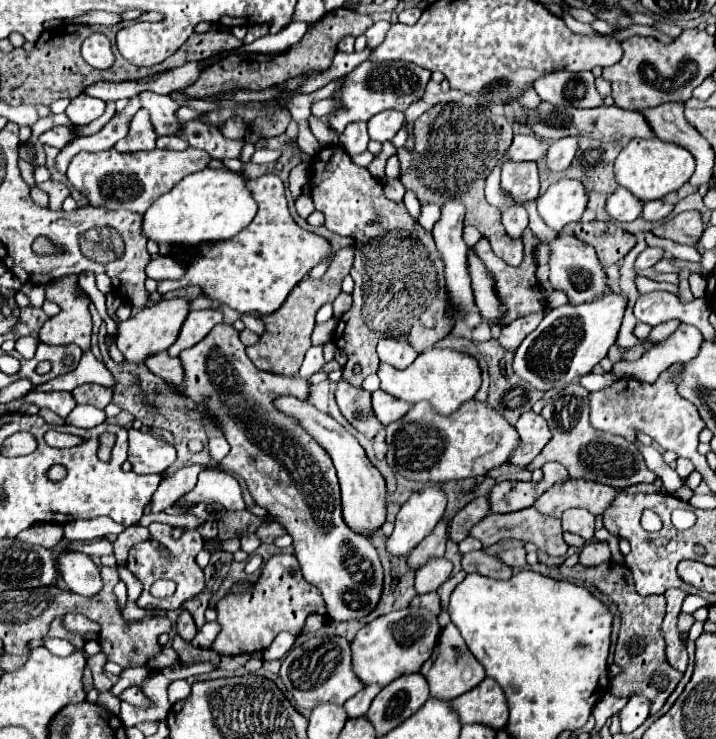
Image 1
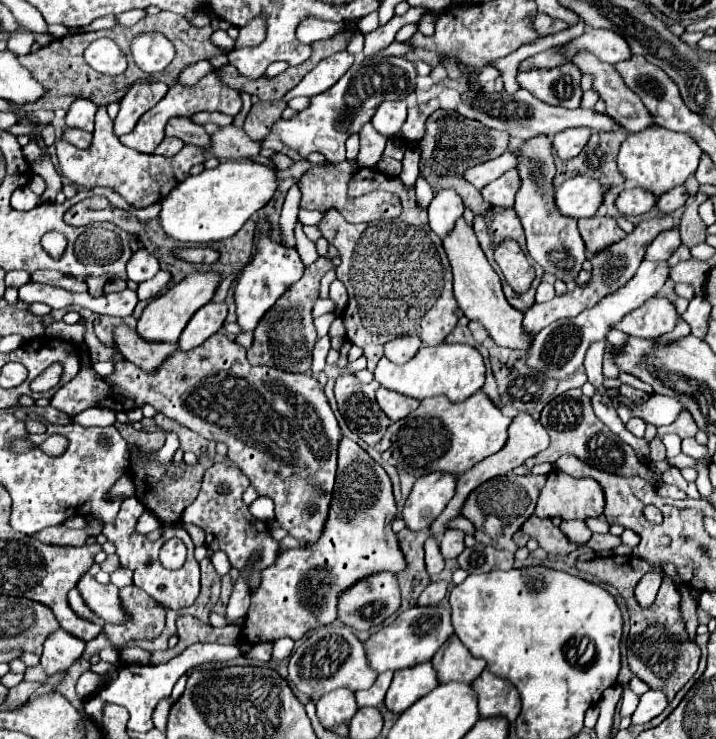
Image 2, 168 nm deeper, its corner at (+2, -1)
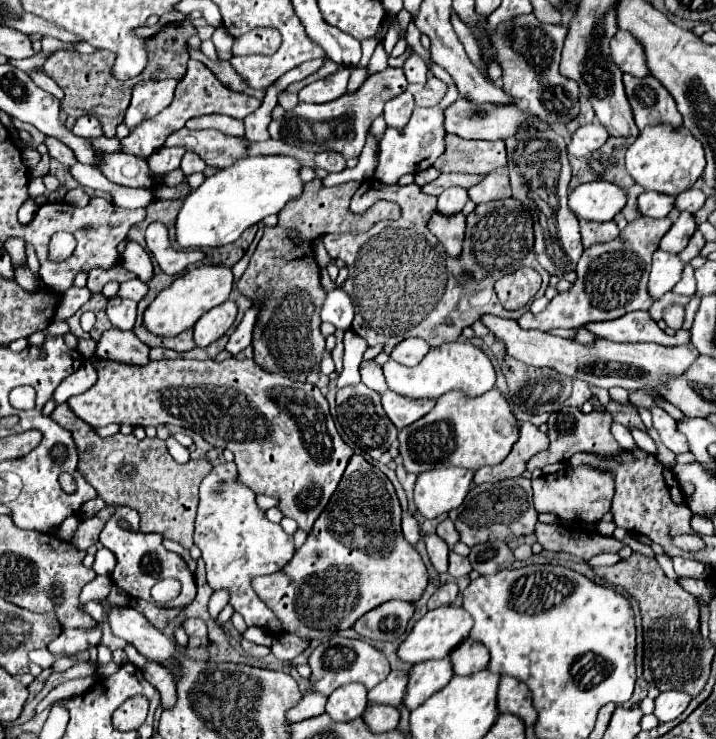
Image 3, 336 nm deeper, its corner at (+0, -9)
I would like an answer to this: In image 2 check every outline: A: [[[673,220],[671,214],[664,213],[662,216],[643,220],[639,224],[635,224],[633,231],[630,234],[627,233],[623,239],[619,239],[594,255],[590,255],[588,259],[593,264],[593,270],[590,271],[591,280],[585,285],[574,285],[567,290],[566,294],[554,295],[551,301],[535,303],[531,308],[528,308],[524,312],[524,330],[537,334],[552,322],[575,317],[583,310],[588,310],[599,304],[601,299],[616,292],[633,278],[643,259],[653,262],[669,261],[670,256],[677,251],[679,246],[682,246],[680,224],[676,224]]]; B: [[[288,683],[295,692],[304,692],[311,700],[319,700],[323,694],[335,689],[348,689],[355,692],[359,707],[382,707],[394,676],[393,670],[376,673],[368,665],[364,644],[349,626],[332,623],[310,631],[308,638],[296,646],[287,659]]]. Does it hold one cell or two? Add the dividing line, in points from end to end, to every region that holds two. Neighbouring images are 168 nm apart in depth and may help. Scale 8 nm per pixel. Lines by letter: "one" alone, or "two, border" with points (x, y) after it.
A: two, border (675, 224), (669, 229), (664, 229), (646, 247), (644, 258)
B: two, border (379, 673), (369, 687), (355, 692)

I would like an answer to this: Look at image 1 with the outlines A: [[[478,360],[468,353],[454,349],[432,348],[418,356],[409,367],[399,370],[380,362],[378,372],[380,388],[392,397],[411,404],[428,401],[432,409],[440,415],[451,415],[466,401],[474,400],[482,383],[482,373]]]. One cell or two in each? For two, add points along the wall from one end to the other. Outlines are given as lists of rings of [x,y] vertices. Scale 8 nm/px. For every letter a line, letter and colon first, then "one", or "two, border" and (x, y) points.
A: one

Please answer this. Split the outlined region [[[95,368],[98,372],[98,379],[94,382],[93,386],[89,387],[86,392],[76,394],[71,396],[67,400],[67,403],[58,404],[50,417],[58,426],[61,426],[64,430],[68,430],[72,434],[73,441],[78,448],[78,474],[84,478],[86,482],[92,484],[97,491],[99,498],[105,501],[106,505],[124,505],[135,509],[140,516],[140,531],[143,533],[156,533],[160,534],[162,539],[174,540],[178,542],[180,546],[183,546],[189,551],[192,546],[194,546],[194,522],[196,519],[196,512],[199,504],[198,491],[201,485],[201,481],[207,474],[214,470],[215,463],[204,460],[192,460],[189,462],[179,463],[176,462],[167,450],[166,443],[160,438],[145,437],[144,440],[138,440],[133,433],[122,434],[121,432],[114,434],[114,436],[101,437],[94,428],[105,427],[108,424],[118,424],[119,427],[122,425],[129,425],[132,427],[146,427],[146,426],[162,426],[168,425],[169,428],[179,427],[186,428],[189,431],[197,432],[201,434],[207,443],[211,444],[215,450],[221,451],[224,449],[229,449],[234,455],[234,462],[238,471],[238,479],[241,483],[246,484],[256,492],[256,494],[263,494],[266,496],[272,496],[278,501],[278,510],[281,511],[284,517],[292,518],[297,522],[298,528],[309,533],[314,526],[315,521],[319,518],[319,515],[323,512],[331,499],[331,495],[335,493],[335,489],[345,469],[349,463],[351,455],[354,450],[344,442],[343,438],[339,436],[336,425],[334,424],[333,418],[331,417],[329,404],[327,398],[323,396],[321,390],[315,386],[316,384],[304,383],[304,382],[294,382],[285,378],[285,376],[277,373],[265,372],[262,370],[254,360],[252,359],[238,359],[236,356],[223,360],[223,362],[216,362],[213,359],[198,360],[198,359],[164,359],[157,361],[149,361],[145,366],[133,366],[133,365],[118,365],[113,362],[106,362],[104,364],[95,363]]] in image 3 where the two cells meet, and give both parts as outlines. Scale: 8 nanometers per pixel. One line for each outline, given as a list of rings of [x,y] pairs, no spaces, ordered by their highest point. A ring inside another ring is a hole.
[[[236,356],[228,358],[228,360],[225,359],[223,362],[216,362],[213,359],[164,359],[155,362],[149,361],[145,366],[118,365],[113,362],[106,362],[104,364],[95,363],[95,368],[98,372],[98,379],[94,382],[93,386],[89,387],[86,392],[71,396],[66,403],[72,412],[75,413],[75,416],[82,422],[87,422],[87,424],[93,428],[105,427],[108,424],[118,424],[119,427],[128,424],[132,427],[157,427],[168,425],[169,428],[186,428],[188,432],[193,430],[193,432],[201,434],[203,439],[211,444],[215,450],[221,451],[229,449],[234,455],[234,462],[240,482],[249,486],[256,494],[263,494],[275,498],[278,501],[278,510],[281,511],[283,516],[295,520],[298,524],[298,528],[301,528],[301,530],[307,533],[311,531],[315,521],[329,503],[331,495],[335,493],[335,489],[337,485],[339,485],[343,473],[345,473],[349,459],[354,453],[354,450],[339,436],[339,432],[330,414],[327,398],[323,396],[321,390],[315,386],[316,384],[294,382],[281,374],[265,372],[265,370],[262,370],[252,359],[238,359]]]
[[[66,403],[56,405],[50,417],[58,426],[72,434],[78,448],[78,474],[95,487],[98,497],[103,499],[106,505],[124,505],[135,509],[140,516],[139,530],[143,533],[160,534],[162,539],[174,540],[188,551],[194,546],[194,522],[200,499],[198,491],[203,478],[214,470],[215,463],[206,459],[190,459],[186,464],[176,462],[167,450],[164,440],[157,437],[138,440],[133,433],[125,436],[121,432],[114,436],[101,437],[87,422],[82,422],[75,416]]]

